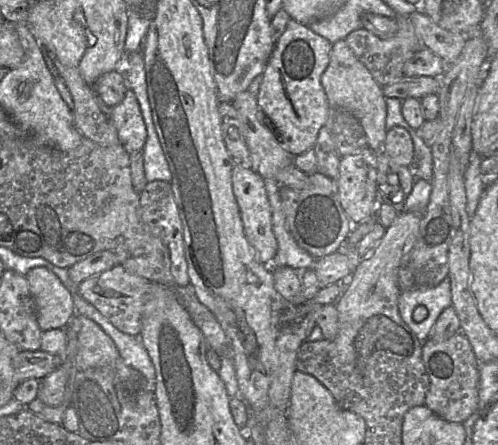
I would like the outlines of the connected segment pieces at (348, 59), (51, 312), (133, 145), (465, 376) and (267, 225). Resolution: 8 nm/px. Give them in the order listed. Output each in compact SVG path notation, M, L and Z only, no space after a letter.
M345 39L332 44L330 62L322 74L321 84L330 107L337 107L353 114L361 123L368 147L382 151L386 139L387 104L382 87L376 82L368 68L355 56Z
M35 267L26 275L28 288L33 297L37 322L42 331L64 328L75 315L75 307L72 295L72 289L68 289L60 279L45 267Z
M128 89L123 100L109 108L109 115L115 126L120 143L130 155L142 151L147 130L135 93Z
M463 332L443 342L427 339L422 343L422 360L430 378L425 406L448 422L463 423L479 410L479 361Z
M234 163L232 188L239 206L246 238L254 248L258 260L265 263L275 256L278 246L272 230L272 212L265 188L265 179L252 168Z

